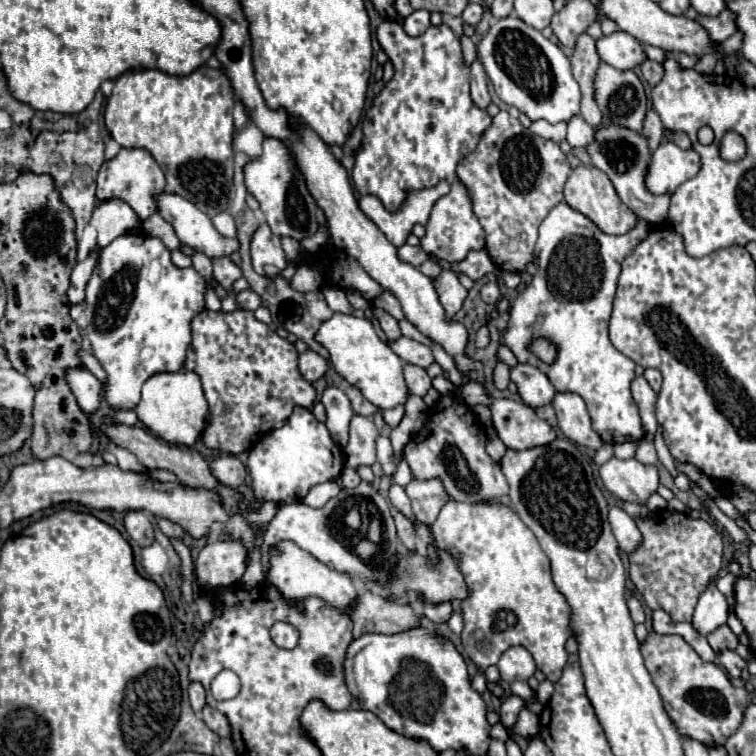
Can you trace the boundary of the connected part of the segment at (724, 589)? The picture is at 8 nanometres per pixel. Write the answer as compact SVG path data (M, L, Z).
M726 574L726 576L724 576L724 578L720 578L720 582L716 584L716 586L718 586L718 590L726 596L730 612L734 610L734 592L732 592L732 584L734 584L734 576L732 576L732 574Z

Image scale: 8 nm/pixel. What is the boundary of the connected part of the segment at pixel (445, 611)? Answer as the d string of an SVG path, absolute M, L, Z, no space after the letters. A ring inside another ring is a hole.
M420 596L420 604L424 608L424 616L432 622L446 622L452 614L452 606L448 602L440 602L440 604L430 604Z

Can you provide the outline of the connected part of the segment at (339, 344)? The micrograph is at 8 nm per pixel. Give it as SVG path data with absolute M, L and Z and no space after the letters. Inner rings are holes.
M332 314L332 318L324 320L320 324L320 330L316 332L316 340L330 352L330 364L334 370L352 386L356 386L366 400L370 400L380 410L394 408L396 404L404 404L408 398L408 388L404 382L404 362L392 352L388 344L384 344L370 320L356 318L348 314Z

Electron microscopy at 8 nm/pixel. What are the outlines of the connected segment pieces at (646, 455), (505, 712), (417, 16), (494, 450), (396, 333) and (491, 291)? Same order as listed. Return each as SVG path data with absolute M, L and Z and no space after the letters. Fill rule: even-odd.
M654 442L638 444L636 460L642 462L642 464L656 464L658 462L658 454L656 454L656 448L654 448Z
M508 696L504 702L502 702L502 708L500 708L500 722L504 724L506 730L512 730L516 720L518 720L518 714L520 710L524 708L524 700L518 698L518 696Z
M414 10L410 16L404 18L404 24L402 24L402 28L408 36L420 36L428 30L428 26L430 26L428 10Z
M494 438L488 441L486 445L486 451L489 453L490 457L499 462L504 455L505 446L499 438Z
M374 308L374 314L376 314L376 318L380 320L380 328L386 332L386 336L388 336L390 340L396 340L396 338L402 336L402 334L400 334L400 328L398 328L398 322L396 322L390 314L386 314L382 308Z
M492 280L492 282L488 282L488 284L484 284L482 286L482 290L480 290L480 296L482 296L482 300L486 302L486 304L496 304L498 300L500 300L500 290L498 290L498 284Z

